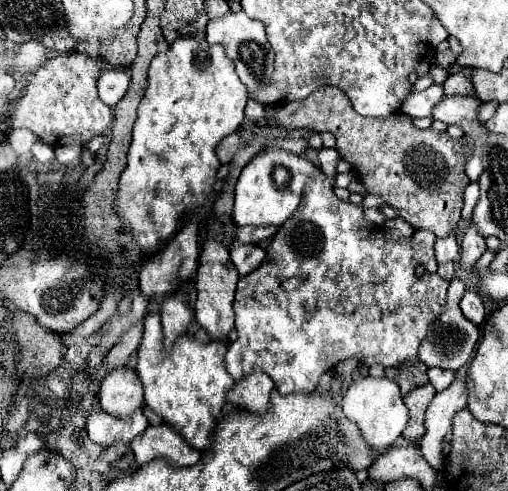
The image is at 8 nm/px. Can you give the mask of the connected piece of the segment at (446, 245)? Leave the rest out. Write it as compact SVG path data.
M450 233L444 239L436 239L436 259L438 263L448 263L448 261L458 261L460 249L456 241L456 233Z

